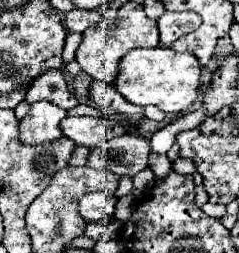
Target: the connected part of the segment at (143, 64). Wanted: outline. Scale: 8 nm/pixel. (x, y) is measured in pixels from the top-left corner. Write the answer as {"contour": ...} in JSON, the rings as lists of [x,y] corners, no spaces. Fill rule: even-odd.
{"contour":[[[133,49],[129,51],[117,69],[115,89],[133,105],[155,105],[165,113],[187,111],[203,93],[199,89],[201,65],[193,53],[177,53],[173,49]]]}

